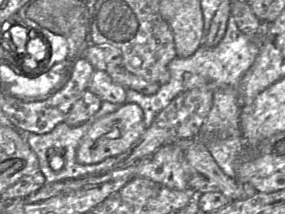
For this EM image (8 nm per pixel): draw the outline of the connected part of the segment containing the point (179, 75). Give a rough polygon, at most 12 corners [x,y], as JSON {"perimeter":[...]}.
{"perimeter":[[229,17],[214,47],[169,63],[153,95],[127,89],[148,129],[192,89],[238,89],[259,53],[258,39]]}

